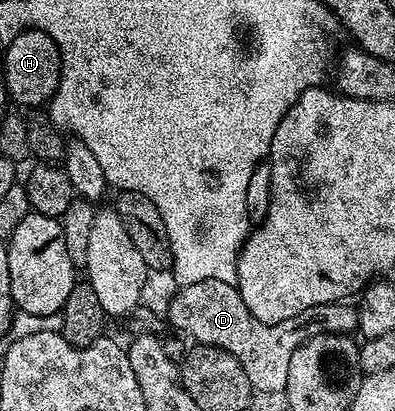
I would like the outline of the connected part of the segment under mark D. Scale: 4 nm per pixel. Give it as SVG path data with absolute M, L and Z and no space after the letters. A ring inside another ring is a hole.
M206 280L182 285L175 293L165 316L172 329L184 332L179 333L184 337L192 336L196 345L217 346L233 354L233 358L241 362L245 374L249 374L249 382L256 393L283 394L287 391L289 364L302 344L312 336L322 336L324 332L331 332L334 336L346 336L358 329L358 311L349 305L347 302L322 304L305 310L302 316L294 320L266 324L257 322L257 318L249 314L249 306L245 306L235 284Z

